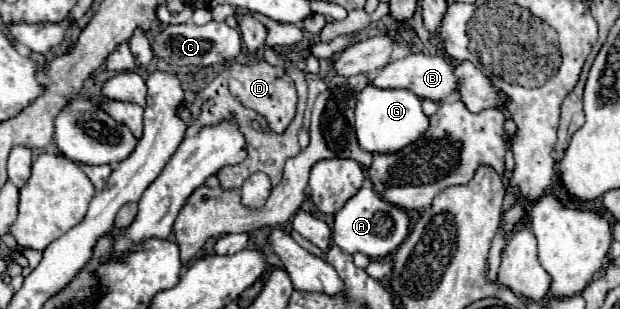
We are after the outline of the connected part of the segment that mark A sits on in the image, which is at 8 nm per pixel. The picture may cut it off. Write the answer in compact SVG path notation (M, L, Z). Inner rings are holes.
M363 185L345 205L335 213L333 243L343 253L365 253L371 259L393 253L409 233L409 215L405 209L383 201L369 185Z

